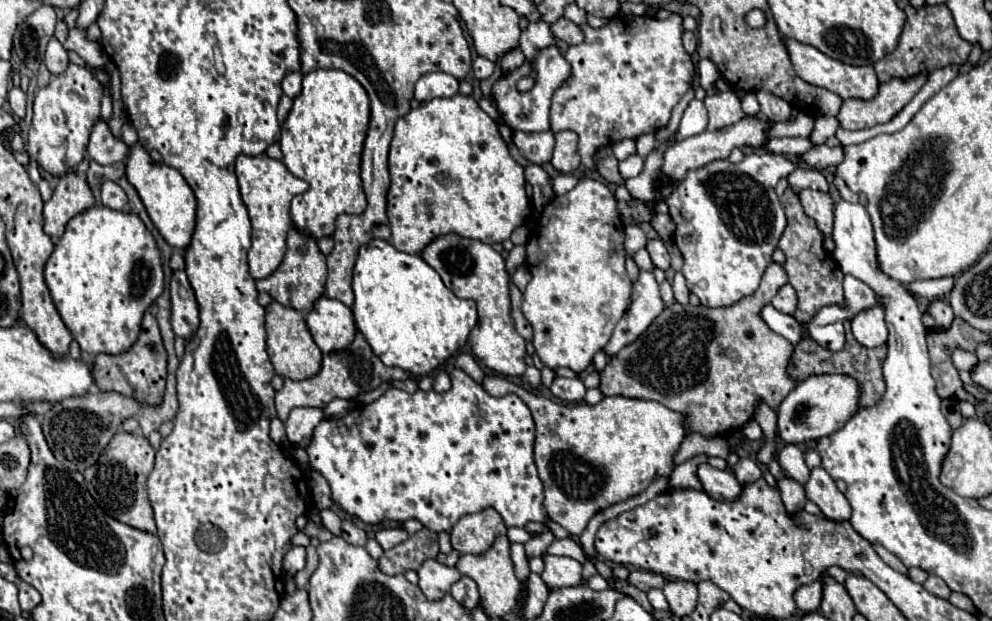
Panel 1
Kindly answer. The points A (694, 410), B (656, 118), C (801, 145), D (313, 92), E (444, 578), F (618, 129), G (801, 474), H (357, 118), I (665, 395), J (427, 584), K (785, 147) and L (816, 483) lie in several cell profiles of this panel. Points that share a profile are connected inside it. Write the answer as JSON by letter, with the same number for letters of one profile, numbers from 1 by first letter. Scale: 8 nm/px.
{"A":1,"B":2,"C":3,"D":4,"E":5,"F":2,"G":6,"H":4,"I":1,"J":5,"K":3,"L":7}

